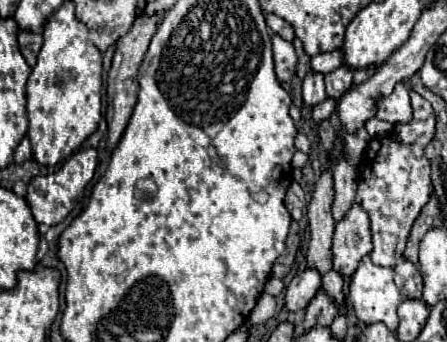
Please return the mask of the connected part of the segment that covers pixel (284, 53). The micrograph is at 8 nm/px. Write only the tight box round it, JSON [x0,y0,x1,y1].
[272,36,296,82]

